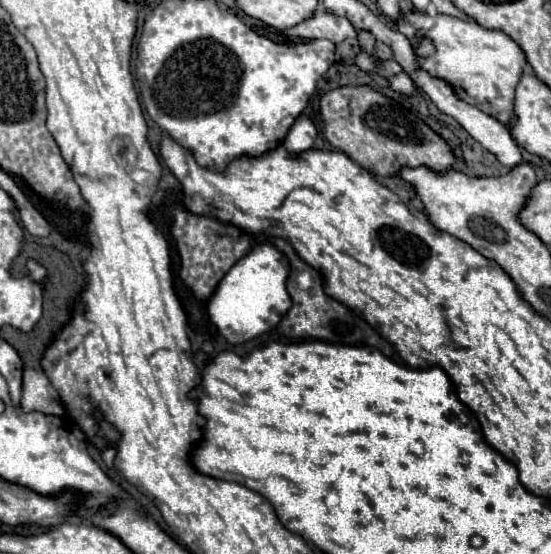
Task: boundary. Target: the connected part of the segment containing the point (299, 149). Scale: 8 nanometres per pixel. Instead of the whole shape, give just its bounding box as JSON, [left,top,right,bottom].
[282,116,316,154]

